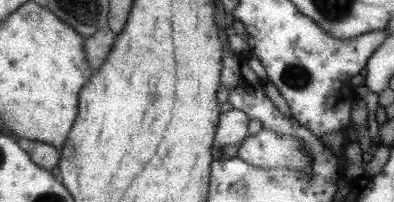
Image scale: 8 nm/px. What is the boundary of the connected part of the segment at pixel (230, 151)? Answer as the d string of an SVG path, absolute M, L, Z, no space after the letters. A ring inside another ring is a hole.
M240 109L221 114L221 123L213 143L213 160L238 159L238 150L248 133L249 117Z

